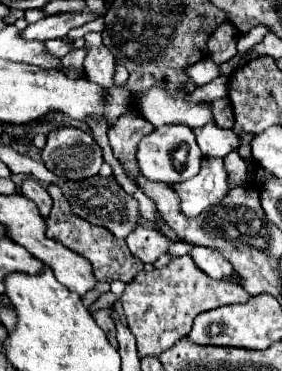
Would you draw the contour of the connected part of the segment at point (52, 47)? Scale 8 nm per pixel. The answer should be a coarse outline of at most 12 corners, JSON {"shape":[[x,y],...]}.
{"shape":[[62,39],[46,41],[44,47],[50,55],[64,57],[72,51],[70,45],[66,45]]}

